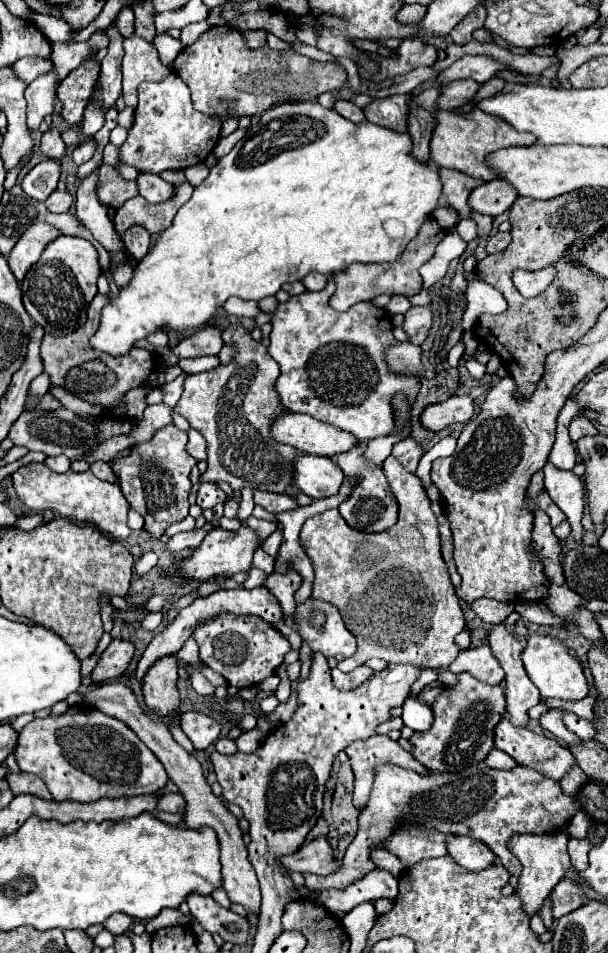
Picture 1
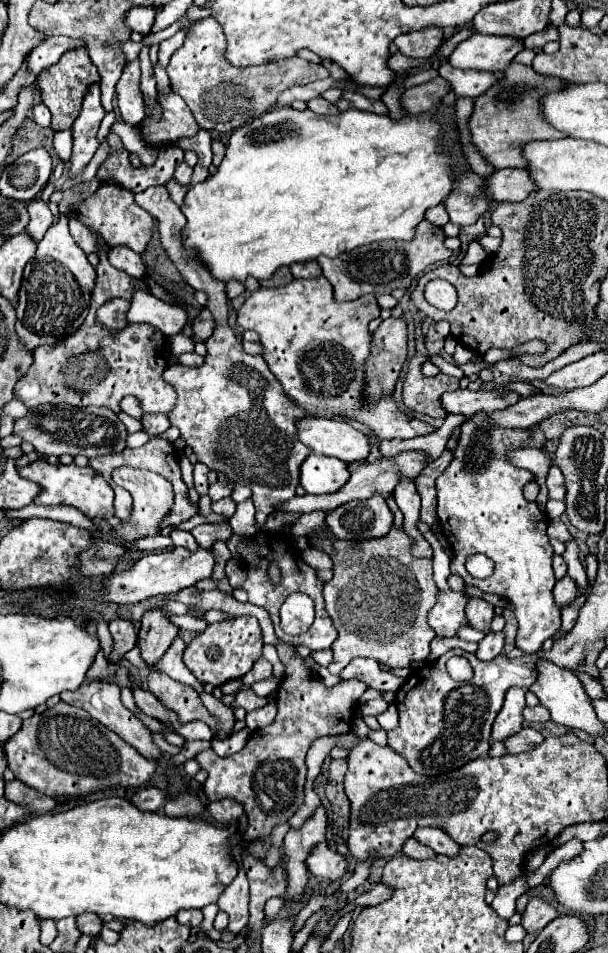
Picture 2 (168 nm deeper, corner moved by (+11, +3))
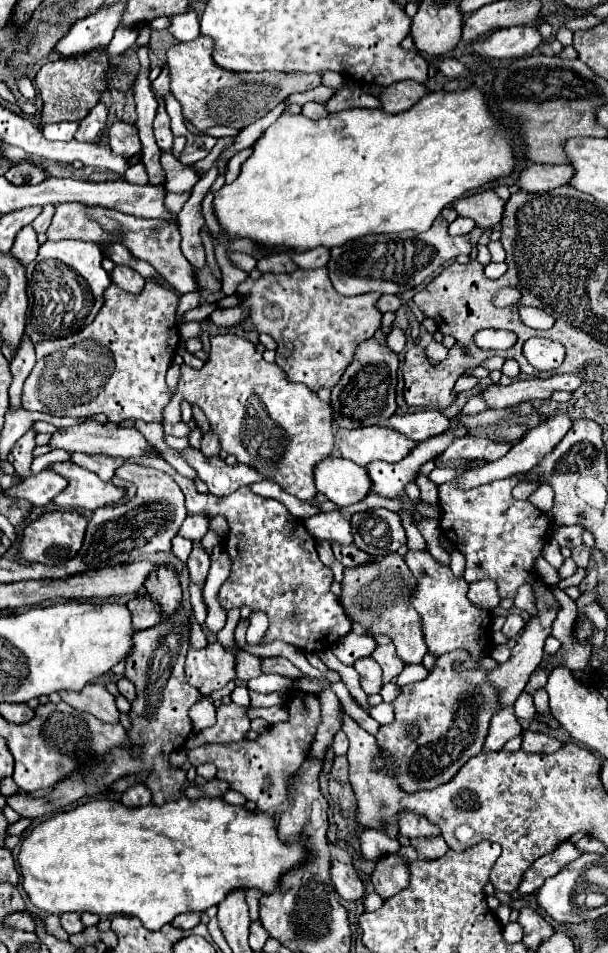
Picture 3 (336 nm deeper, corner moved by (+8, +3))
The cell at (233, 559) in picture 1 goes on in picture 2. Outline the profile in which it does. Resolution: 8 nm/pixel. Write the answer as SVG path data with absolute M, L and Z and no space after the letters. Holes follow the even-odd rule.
M198 546L196 552L190 552L188 548L170 548L164 552L152 552L136 560L124 572L110 574L104 580L104 598L116 604L134 604L152 596L178 592L182 588L194 586L204 578L210 578L214 572L214 564L216 564L216 556L212 548L202 548L202 546Z

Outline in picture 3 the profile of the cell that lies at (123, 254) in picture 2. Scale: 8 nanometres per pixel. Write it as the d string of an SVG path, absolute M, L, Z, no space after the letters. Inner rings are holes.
M115 266L115 270L111 272L111 280L125 292L131 292L131 294L139 294L145 286L145 280L137 274L137 272L131 272L131 268L119 268Z

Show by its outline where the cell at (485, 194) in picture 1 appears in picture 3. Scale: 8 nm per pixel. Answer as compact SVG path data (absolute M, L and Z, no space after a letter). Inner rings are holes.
M533 164L525 168L519 176L519 190L525 192L547 192L557 186L565 186L571 182L575 170L567 166L553 166L553 164Z

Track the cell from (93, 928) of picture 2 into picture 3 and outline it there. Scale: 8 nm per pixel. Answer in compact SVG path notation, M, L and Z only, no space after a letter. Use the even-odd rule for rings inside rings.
M67 912L67 914L61 914L59 918L61 918L61 926L67 930L67 934L79 934L79 932L83 932L83 924L79 920L79 914Z

